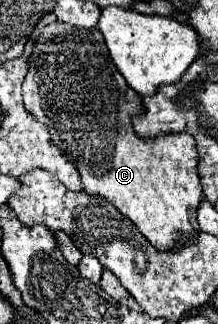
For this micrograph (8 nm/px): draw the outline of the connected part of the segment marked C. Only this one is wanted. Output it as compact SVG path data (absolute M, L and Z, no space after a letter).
M54 22L42 28L34 42L34 52L28 60L30 70L22 86L24 106L34 118L48 126L52 140L78 168L84 192L108 198L160 252L182 246L184 238L188 236L198 236L200 228L196 210L202 202L202 186L198 178L196 142L190 134L138 138L132 128L132 116L144 112L142 102L138 94L134 94L134 90L126 86L126 80L122 78L122 74L118 74L112 60L108 62L108 50L98 28L82 30L64 22Z

